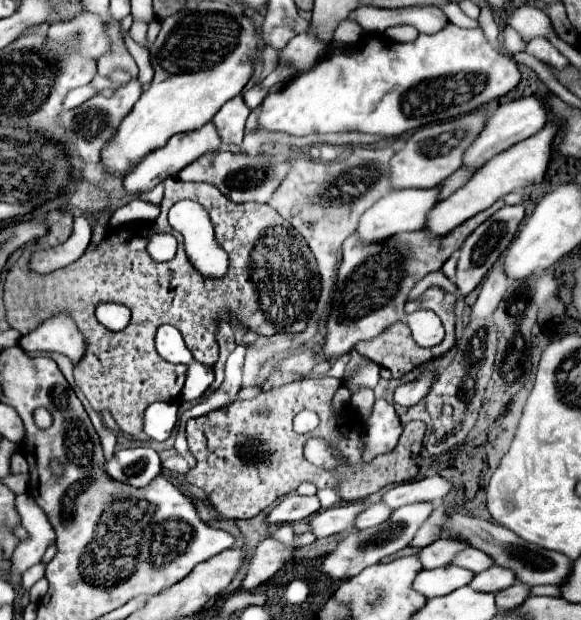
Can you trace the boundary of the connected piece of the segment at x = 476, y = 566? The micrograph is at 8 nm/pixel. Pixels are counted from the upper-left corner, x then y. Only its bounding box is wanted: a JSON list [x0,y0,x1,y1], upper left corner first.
[451,547,493,573]

